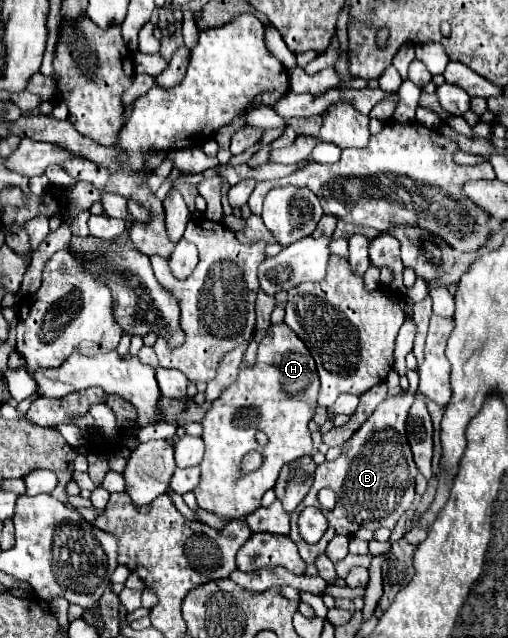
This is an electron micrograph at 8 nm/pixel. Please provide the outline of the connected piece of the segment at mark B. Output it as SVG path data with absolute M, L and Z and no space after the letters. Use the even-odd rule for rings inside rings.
M402 392L398 396L386 398L378 404L374 414L360 426L360 430L342 446L342 454L332 460L324 462L316 468L314 486L304 502L290 514L290 534L288 538L296 542L300 556L306 564L316 564L316 558L326 550L326 544L338 536L352 536L358 528L378 530L388 528L394 530L398 518L412 506L414 500L414 478L418 468L412 458L412 450L406 438L406 416L414 402L414 394ZM332 488L336 492L336 506L334 510L324 512L328 518L328 532L322 536L318 544L306 544L298 534L298 516L306 506L318 506L316 490Z

